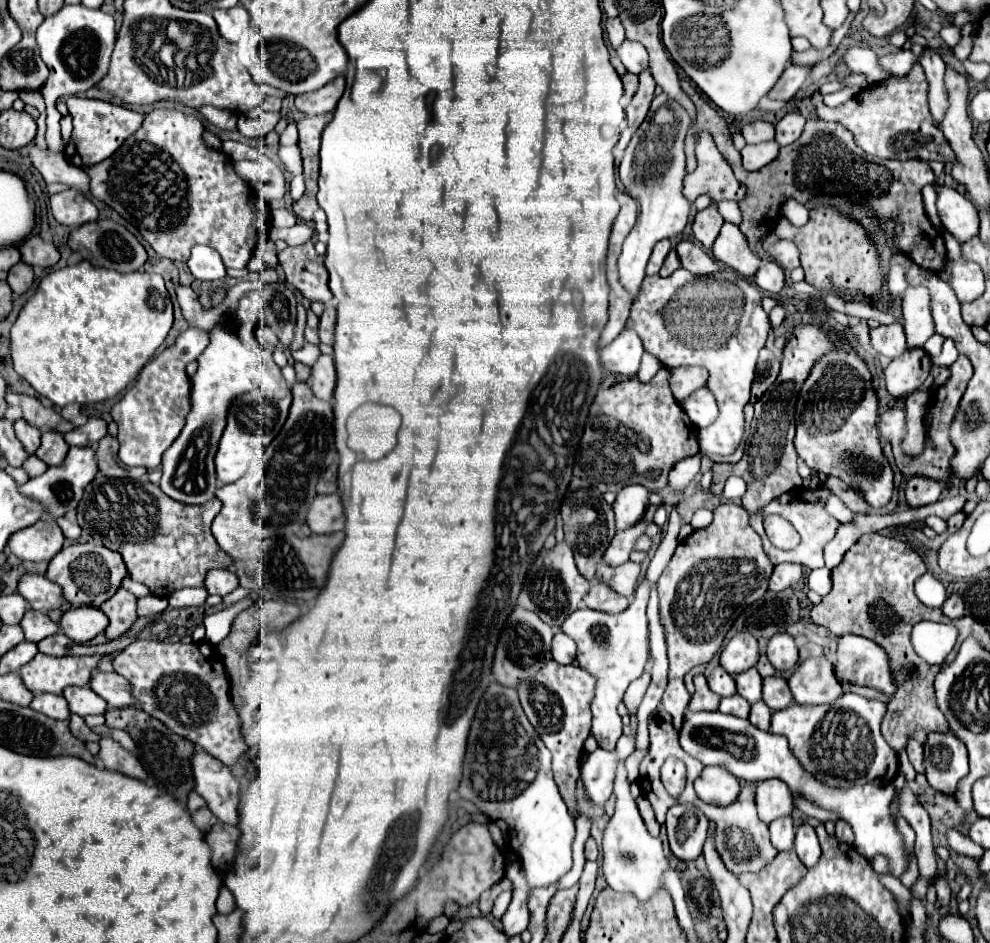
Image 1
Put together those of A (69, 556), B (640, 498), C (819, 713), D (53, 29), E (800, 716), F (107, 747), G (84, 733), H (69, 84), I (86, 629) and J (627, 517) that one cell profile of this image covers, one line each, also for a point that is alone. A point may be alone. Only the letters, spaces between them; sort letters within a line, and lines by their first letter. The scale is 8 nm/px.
A
B J
C E
D H
F
G
I

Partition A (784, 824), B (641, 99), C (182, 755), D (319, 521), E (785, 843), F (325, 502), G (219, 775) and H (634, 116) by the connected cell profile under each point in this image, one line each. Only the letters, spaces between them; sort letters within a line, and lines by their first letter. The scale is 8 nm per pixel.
A E
B H
C
D F
G

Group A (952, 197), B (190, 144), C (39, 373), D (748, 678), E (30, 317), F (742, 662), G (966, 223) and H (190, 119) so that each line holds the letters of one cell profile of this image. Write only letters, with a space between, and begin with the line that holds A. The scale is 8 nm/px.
A G
B H
C E
D
F

